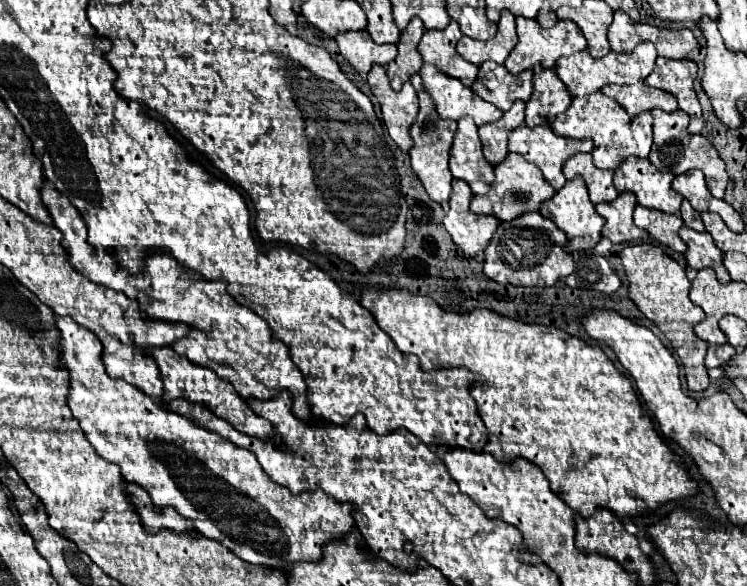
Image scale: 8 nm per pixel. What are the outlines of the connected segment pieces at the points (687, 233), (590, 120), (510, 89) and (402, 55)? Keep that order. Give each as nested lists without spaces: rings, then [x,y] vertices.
[[[684,226],[678,234],[682,242],[688,246],[686,250],[686,262],[694,270],[712,268],[722,284],[730,282],[730,276],[726,274],[726,268],[722,264],[722,252],[714,246],[714,240],[706,232],[694,232],[688,226]]]
[[[582,96],[574,98],[570,108],[564,112],[566,118],[556,118],[552,124],[554,134],[566,138],[592,138],[594,146],[606,142],[616,130],[630,124],[630,116],[614,98],[608,96]]]
[[[486,62],[480,66],[478,78],[472,84],[472,90],[486,102],[492,102],[494,106],[506,112],[516,100],[528,102],[532,94],[532,72],[526,70],[516,76],[516,74],[510,74],[500,64]]]
[[[412,18],[412,22],[402,30],[400,42],[398,42],[398,56],[388,64],[386,74],[390,80],[390,86],[398,92],[404,82],[408,82],[418,70],[422,68],[422,56],[418,54],[418,42],[424,34],[424,24],[420,18]]]

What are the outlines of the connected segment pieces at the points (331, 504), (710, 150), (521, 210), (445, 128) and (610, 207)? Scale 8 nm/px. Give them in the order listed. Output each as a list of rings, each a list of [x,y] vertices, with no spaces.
[[[56,316],[56,328],[60,330],[58,348],[60,362],[58,368],[68,370],[70,374],[70,390],[66,396],[66,404],[72,416],[80,422],[82,432],[94,450],[108,462],[120,466],[120,472],[126,480],[138,482],[152,498],[154,506],[174,508],[182,516],[194,522],[194,528],[238,554],[238,558],[270,568],[282,568],[292,562],[318,562],[322,558],[322,546],[344,538],[354,526],[354,504],[336,502],[322,490],[314,494],[290,494],[284,486],[278,486],[270,476],[262,470],[260,462],[250,454],[250,450],[234,446],[230,440],[196,426],[192,420],[170,412],[168,408],[158,406],[154,400],[138,390],[136,386],[114,380],[106,374],[102,364],[102,344],[96,334],[76,324],[70,316]]]
[[[652,110],[652,116],[654,116],[654,146],[648,156],[650,162],[658,170],[670,170],[672,174],[682,174],[682,172],[698,168],[704,172],[706,184],[708,184],[708,190],[712,192],[712,196],[722,198],[726,184],[728,184],[728,174],[726,174],[724,162],[720,160],[716,148],[704,136],[688,134],[688,130],[686,130],[688,118],[686,118],[686,114],[682,114],[682,110],[674,110],[674,112]]]
[[[508,154],[504,162],[494,166],[494,182],[490,190],[484,196],[474,196],[470,202],[470,210],[474,214],[492,214],[502,222],[510,222],[526,212],[538,212],[540,204],[552,196],[554,196],[554,188],[548,182],[544,182],[538,166],[530,164],[518,154]]]
[[[420,88],[418,98],[420,98],[420,112],[418,112],[416,122],[410,128],[412,138],[414,138],[414,148],[410,150],[412,170],[418,174],[420,182],[424,184],[424,188],[426,188],[426,192],[432,200],[446,202],[450,198],[452,174],[450,174],[450,168],[448,168],[448,158],[450,158],[450,148],[452,148],[452,136],[454,136],[454,130],[456,130],[456,122],[454,120],[442,120],[436,114],[426,90]]]
[[[622,192],[612,202],[602,202],[596,206],[596,212],[606,220],[602,236],[612,244],[640,244],[650,242],[646,230],[634,226],[632,212],[636,208],[636,198],[630,192]]]

